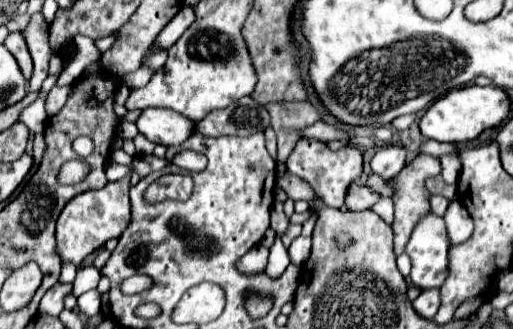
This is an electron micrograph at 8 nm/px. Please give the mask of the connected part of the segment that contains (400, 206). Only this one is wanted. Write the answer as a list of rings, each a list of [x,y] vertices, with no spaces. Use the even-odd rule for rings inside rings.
[[[419,153],[393,179],[393,183],[395,183],[395,195],[393,195],[393,199],[395,199],[395,223],[393,223],[393,231],[395,231],[395,255],[403,253],[403,249],[407,245],[409,237],[411,237],[411,231],[413,231],[417,219],[421,219],[427,211],[431,211],[431,207],[429,207],[429,191],[425,189],[425,179],[433,177],[433,175],[439,175],[439,173],[441,173],[441,161],[439,161],[439,157]]]

